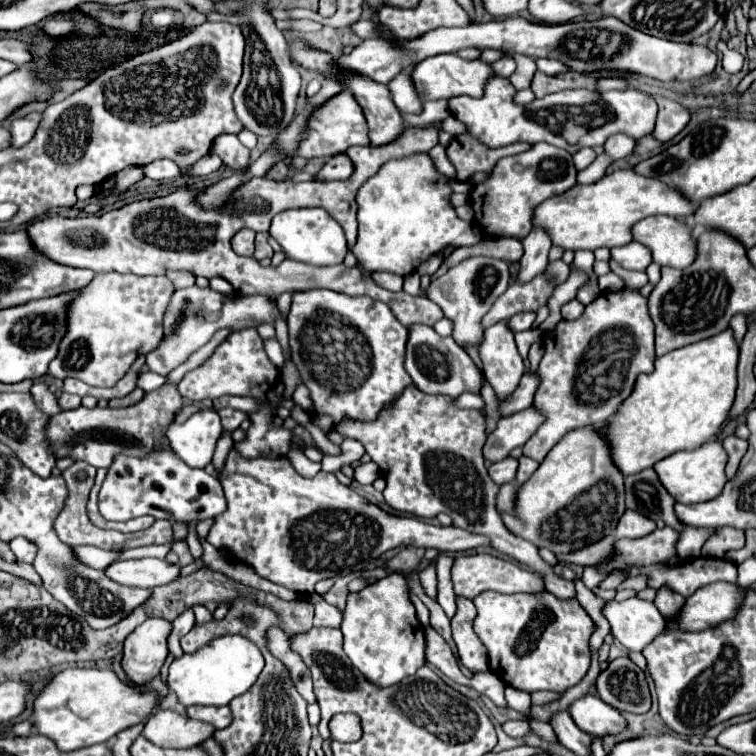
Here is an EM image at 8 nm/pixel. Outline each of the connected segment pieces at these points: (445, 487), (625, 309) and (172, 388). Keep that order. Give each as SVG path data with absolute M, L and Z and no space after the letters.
M408 385L402 395L398 395L396 403L390 403L374 423L342 419L342 423L336 425L336 431L342 437L358 439L366 447L366 453L386 479L384 499L392 509L422 519L434 519L438 513L448 513L456 527L490 537L496 551L542 573L546 591L558 599L576 597L574 581L560 579L552 565L538 555L538 547L506 531L506 525L496 511L498 485L488 477L484 467L482 447L486 441L486 423L482 411L460 409L448 395L426 395L418 391L418 387Z
M638 289L604 291L576 321L562 319L556 329L544 333L544 357L538 367L542 383L534 405L546 415L546 421L522 447L526 457L540 463L570 429L610 419L632 393L636 377L654 371L654 323L646 303Z
M162 385L160 389L144 395L144 399L132 407L126 409L86 409L78 407L72 411L62 411L54 417L50 417L46 437L50 447L54 449L56 457L74 457L78 461L86 461L94 467L108 469L114 455L134 455L142 457L150 451L158 451L160 447L168 447L166 439L166 427L174 419L176 411L182 407L182 397L176 389L176 385Z

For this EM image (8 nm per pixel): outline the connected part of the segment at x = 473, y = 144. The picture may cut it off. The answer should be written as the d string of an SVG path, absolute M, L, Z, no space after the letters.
M462 133L452 139L452 143L446 147L446 153L458 171L458 181L468 181L478 171L490 171L498 159L506 155L518 155L530 147L530 143L514 143L508 147L490 149L478 143L478 139L470 133Z

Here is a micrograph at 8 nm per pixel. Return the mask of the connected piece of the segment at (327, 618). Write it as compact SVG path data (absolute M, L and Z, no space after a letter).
M312 593L308 601L314 605L314 627L340 627L342 623L342 611L334 605L328 605L318 593Z

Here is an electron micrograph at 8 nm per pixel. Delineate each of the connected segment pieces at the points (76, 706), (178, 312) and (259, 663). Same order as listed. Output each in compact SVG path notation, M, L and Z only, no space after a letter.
M64 669L38 695L32 721L36 733L50 737L60 751L74 751L94 743L104 743L144 721L160 705L156 691L136 691L134 685L118 679L106 669Z
M188 287L178 289L172 297L170 309L164 317L164 333L166 339L160 349L146 355L146 367L158 375L168 375L172 369L176 369L180 363L184 363L196 349L206 345L212 335L218 329L230 327L232 331L240 331L246 327L258 327L260 323L274 323L274 319L280 317L278 307L270 303L264 295L242 295L240 299L232 299L228 295L222 295L214 289L200 289L200 287Z
M220 635L210 645L174 659L170 665L168 687L178 695L180 703L190 705L228 705L234 697L246 693L264 667L260 649L242 635Z

